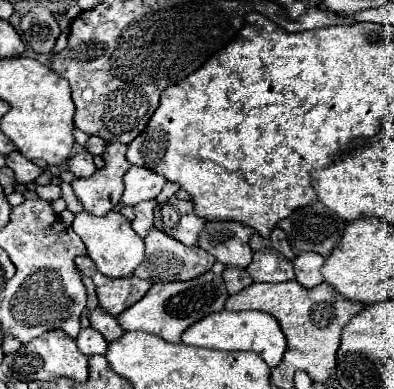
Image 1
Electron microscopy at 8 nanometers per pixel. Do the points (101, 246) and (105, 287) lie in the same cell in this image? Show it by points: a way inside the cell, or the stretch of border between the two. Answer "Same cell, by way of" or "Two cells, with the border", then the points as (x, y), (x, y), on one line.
Two cells, with the border (86, 253), (94, 261), (96, 268), (110, 278), (123, 278), (134, 273)

